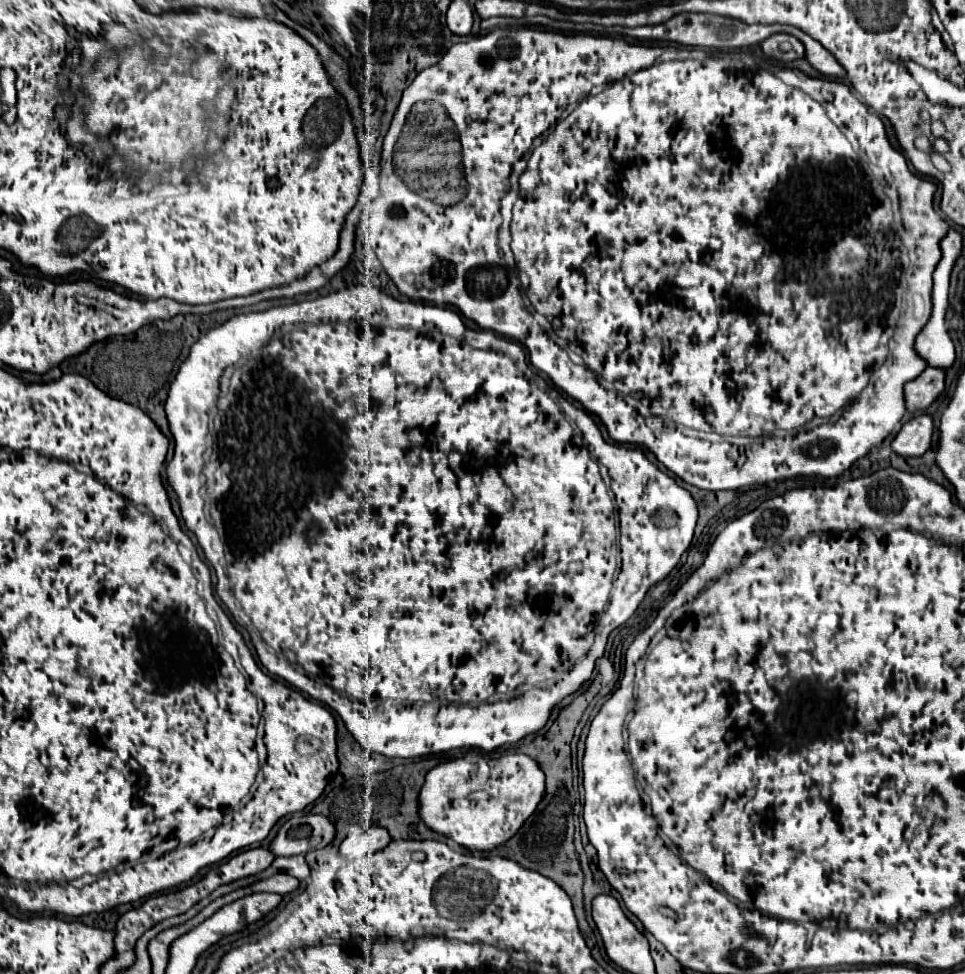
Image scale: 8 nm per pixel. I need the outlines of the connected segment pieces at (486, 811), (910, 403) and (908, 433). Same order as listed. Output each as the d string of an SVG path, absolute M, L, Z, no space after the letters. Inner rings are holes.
M469 751L432 768L426 774L424 782L426 784L420 788L420 820L424 820L424 826L432 832L452 838L470 852L490 852L502 842L508 842L522 828L526 818L536 812L546 790L544 772L526 754L505 754L497 758L487 758L477 751Z
M926 368L918 378L904 384L904 400L906 412L926 410L944 388L944 370L942 368Z
M928 414L914 416L906 424L902 424L902 428L896 434L896 438L892 440L890 448L892 448L892 452L896 452L898 456L904 456L904 458L922 456L930 448L932 432L934 432L934 424Z

